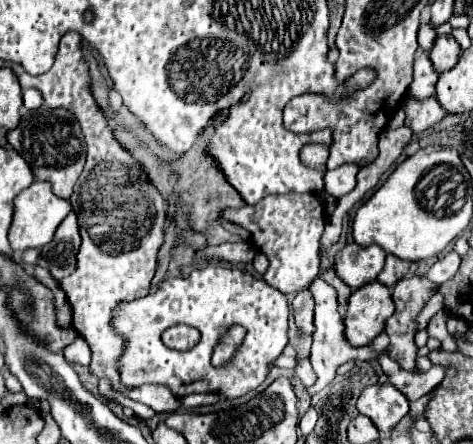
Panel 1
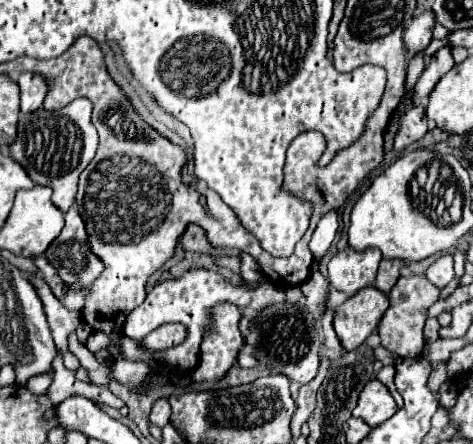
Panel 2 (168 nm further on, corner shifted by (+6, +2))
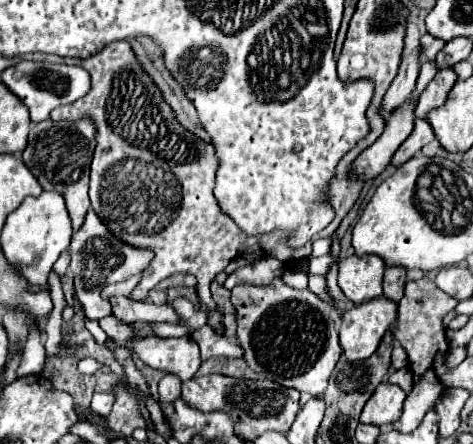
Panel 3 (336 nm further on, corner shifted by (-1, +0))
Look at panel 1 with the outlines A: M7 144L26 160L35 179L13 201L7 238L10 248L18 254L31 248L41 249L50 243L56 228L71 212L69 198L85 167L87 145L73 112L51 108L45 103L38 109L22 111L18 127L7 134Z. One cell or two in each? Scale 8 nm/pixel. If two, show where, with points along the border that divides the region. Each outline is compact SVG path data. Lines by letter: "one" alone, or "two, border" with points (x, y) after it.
A: two, border (35, 180), (47, 181), (55, 194), (68, 200)

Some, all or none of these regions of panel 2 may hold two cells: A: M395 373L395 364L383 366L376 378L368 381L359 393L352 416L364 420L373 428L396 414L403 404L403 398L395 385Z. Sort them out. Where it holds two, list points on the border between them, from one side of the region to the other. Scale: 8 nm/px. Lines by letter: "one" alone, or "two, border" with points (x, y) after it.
A: two, border (375, 379), (377, 378), (387, 388), (399, 407)

